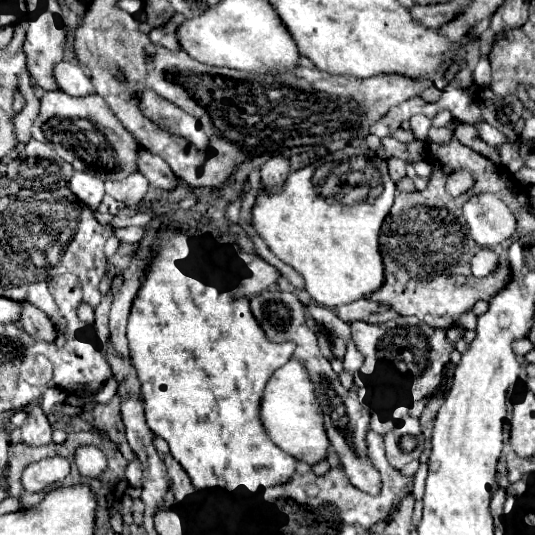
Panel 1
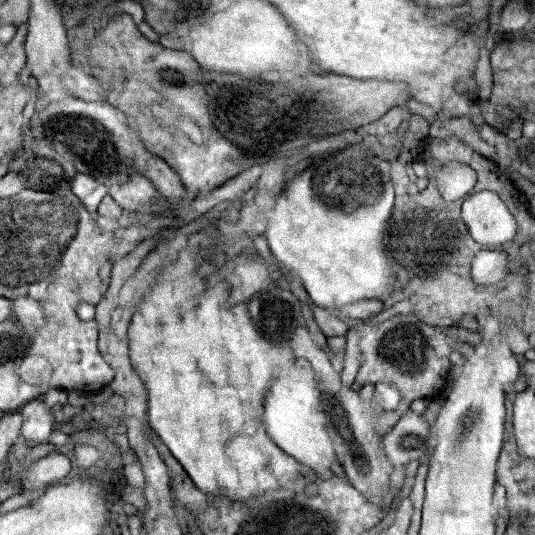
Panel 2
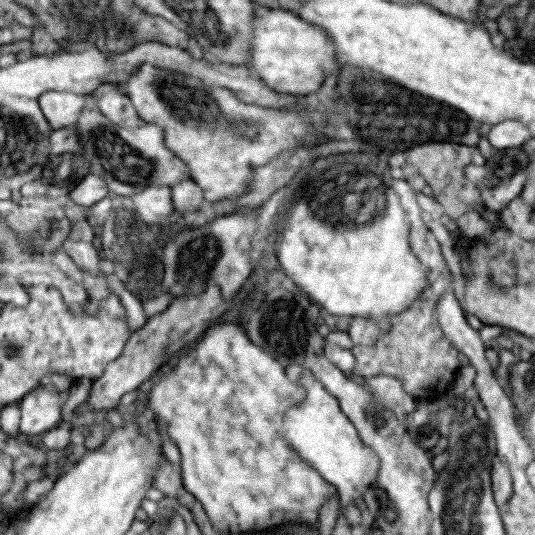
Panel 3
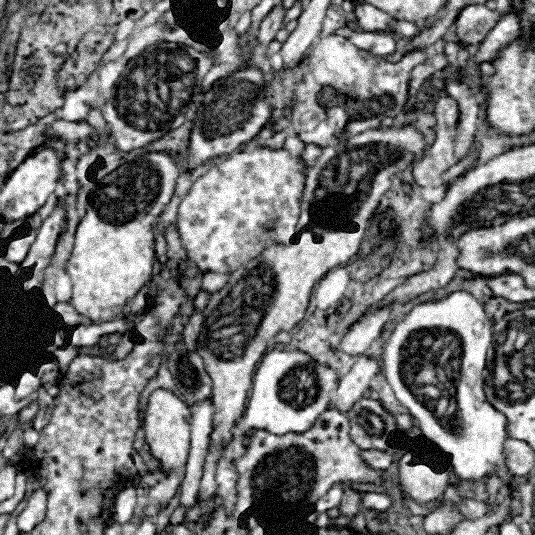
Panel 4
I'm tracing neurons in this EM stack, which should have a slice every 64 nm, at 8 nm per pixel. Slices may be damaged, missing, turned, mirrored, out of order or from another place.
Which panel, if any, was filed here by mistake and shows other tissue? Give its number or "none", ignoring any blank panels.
4

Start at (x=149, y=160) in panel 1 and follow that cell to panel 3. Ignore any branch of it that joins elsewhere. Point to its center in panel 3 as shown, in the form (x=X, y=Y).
(x=189, y=200)

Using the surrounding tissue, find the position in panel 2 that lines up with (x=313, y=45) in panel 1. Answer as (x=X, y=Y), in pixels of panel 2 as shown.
(x=313, y=45)

